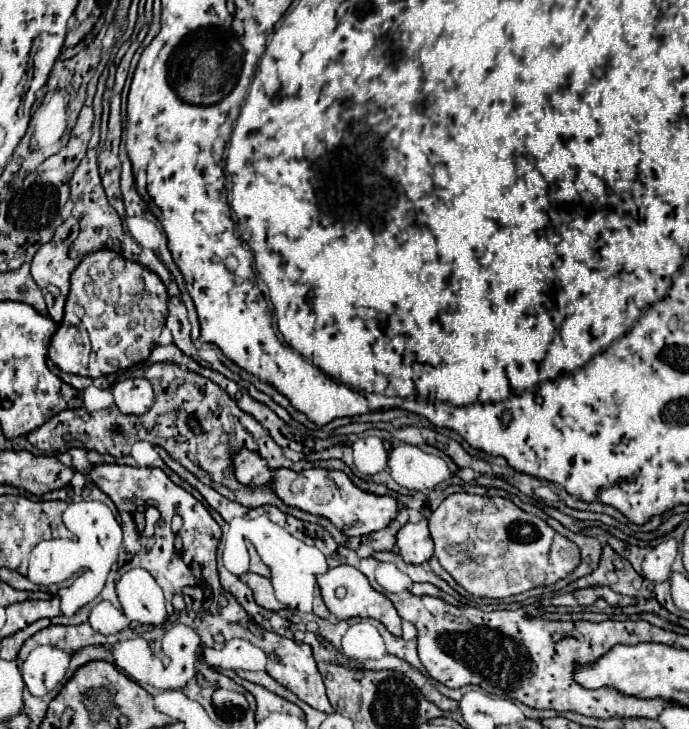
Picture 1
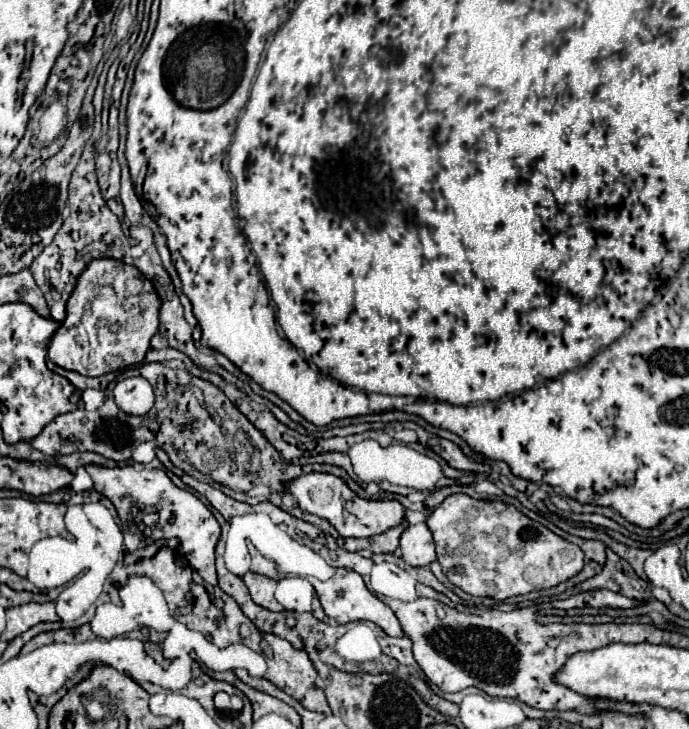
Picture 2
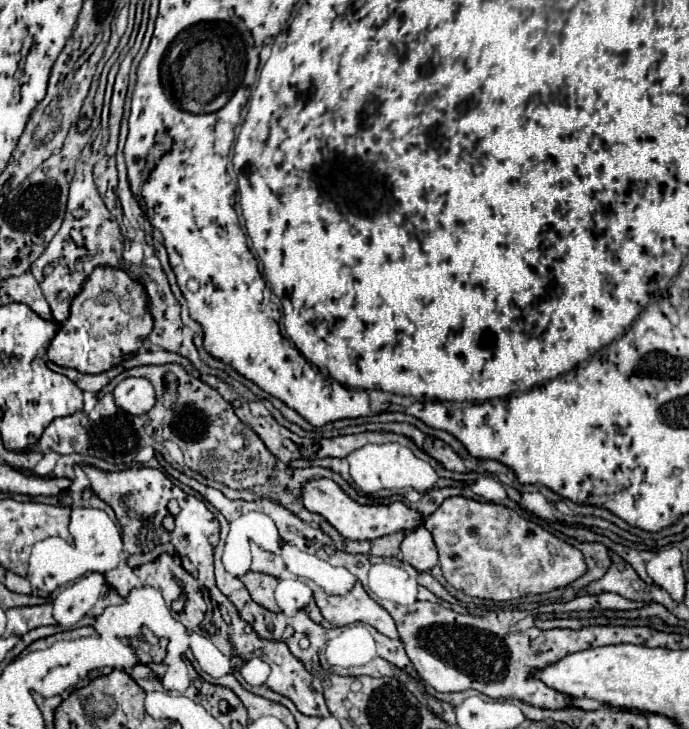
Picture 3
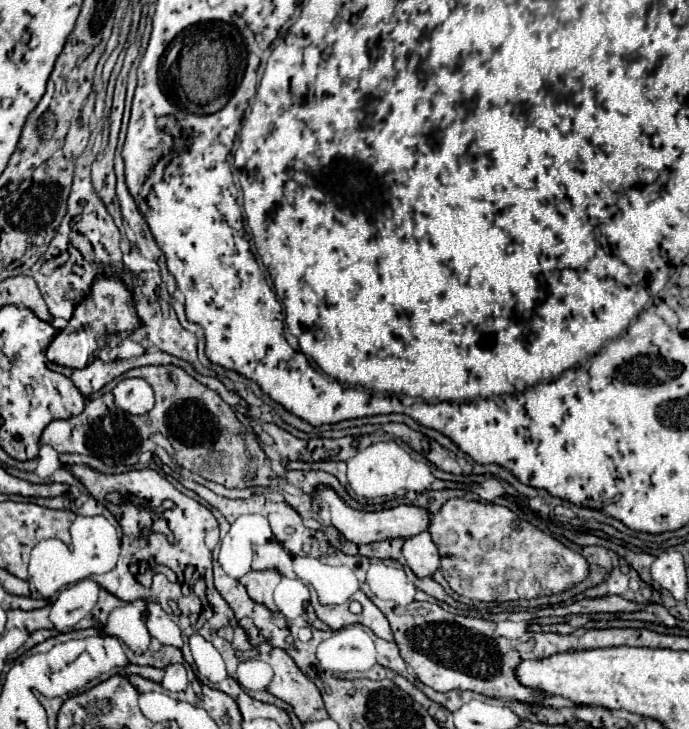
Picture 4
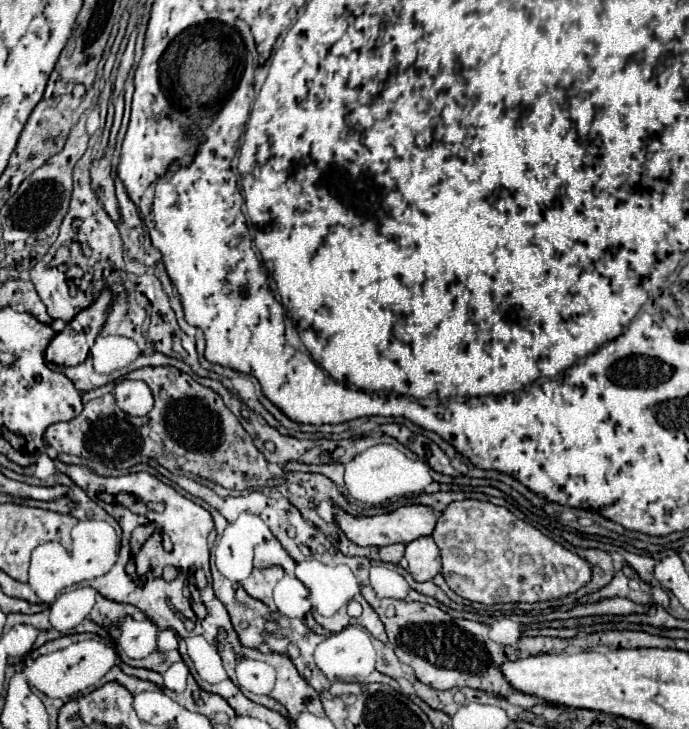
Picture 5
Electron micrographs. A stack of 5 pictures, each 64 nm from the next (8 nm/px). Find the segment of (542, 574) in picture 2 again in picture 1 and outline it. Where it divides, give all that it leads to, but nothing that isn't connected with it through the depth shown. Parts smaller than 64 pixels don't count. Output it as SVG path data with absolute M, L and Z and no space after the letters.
M464 492L452 494L432 512L428 522L436 546L434 556L440 560L442 568L456 580L456 584L460 584L472 596L508 598L536 586L550 586L566 578L580 564L580 548L576 548L576 544L552 530L544 520L520 510L508 498L472 496Z

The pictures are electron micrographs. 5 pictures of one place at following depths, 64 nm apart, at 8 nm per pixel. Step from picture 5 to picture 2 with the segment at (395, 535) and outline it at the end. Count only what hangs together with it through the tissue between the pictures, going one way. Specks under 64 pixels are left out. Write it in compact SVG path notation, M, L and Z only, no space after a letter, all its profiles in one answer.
M304 474L288 482L288 490L298 498L298 506L310 514L326 518L342 538L370 538L402 524L406 510L398 500L362 500L340 478L332 474Z

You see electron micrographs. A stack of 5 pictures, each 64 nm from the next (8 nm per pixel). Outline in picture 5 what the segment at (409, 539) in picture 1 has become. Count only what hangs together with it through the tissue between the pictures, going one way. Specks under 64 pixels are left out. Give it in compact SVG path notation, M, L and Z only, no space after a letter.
M430 536L418 538L406 546L408 570L416 582L428 582L442 570L440 552Z

